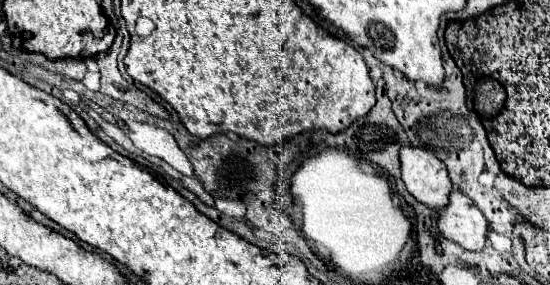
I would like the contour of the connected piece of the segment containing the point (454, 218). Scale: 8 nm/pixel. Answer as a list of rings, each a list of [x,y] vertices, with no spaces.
[[[453,190],[449,204],[439,210],[437,226],[447,240],[465,250],[481,250],[485,246],[487,220],[475,202],[459,190]]]

